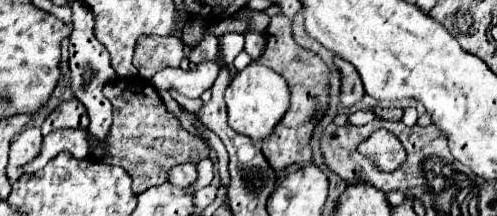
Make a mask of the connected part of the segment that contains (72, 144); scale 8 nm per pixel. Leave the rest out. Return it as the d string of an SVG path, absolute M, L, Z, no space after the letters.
M62 129L62 131L54 131L50 135L46 135L40 157L36 157L32 163L28 163L24 167L24 173L36 173L36 171L40 171L50 159L54 159L62 151L72 153L76 159L90 157L88 133L82 131L82 129Z

